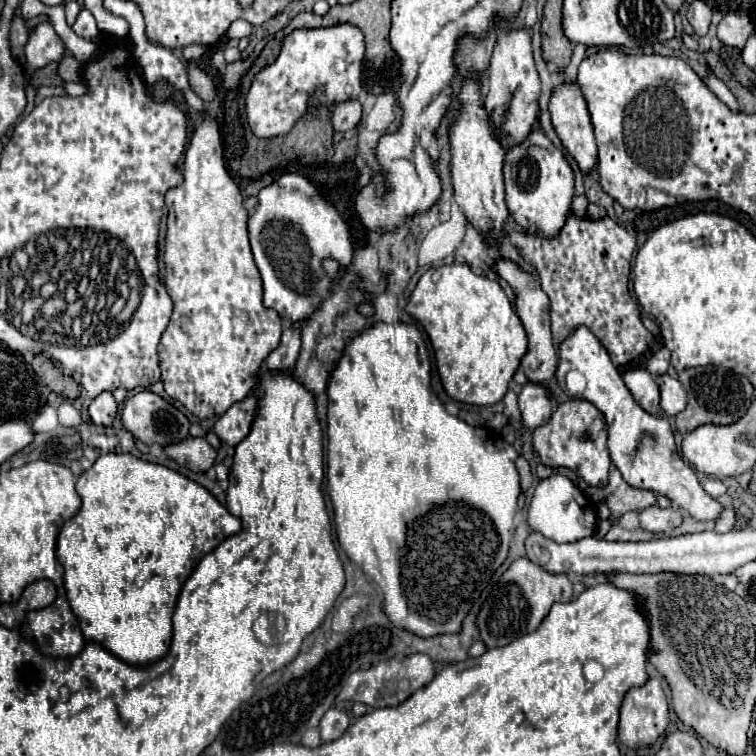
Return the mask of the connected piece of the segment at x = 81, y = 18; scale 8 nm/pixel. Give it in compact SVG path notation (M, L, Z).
M82 8L72 29L78 36L82 36L82 38L88 38L88 40L98 38L98 28L96 28L95 18L86 8Z

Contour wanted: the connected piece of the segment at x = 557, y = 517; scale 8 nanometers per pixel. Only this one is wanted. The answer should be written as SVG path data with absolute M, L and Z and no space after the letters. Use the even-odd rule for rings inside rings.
M552 474L550 478L542 480L536 486L530 508L528 508L530 528L560 544L578 542L580 538L592 536L596 520L598 520L596 506L578 490L578 486L572 480L568 480L566 476L560 476L560 474Z

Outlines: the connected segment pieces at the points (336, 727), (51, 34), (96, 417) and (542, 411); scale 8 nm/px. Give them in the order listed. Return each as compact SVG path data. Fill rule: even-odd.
M330 708L324 718L320 720L320 736L324 742L332 742L344 734L344 730L350 726L350 718L346 712L338 708Z
M42 22L34 28L24 50L26 50L26 76L30 76L36 68L46 66L48 62L58 62L64 56L64 44L48 22Z
M102 392L98 394L90 406L88 406L88 412L90 412L90 418L94 424L102 424L102 426L110 426L116 418L116 412L118 412L118 404L114 400L114 396L110 392Z
M526 382L518 396L518 404L522 412L522 422L530 430L546 424L552 416L552 398L544 384Z

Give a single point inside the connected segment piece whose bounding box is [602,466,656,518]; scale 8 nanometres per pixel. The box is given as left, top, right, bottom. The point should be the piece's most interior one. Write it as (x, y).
(620, 497)

